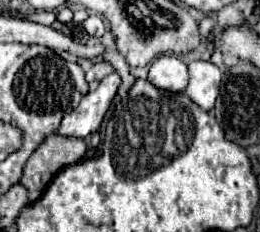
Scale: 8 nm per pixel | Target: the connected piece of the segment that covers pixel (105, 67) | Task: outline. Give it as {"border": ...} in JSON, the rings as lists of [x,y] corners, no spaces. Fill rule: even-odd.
{"border":[[[97,61],[89,71],[87,71],[87,81],[101,81],[113,71],[113,65],[107,61]]]}

